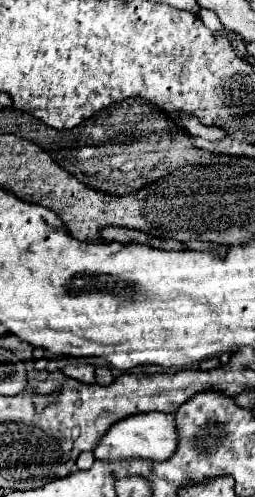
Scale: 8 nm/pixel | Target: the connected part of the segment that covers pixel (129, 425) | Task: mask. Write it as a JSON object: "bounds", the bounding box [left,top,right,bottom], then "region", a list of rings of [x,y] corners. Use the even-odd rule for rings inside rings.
{"bounds":[93,413,179,461],"region":[[[143,413],[143,415],[131,415],[127,419],[121,419],[121,423],[115,423],[111,431],[99,441],[99,447],[95,447],[93,455],[101,461],[129,461],[129,459],[145,459],[145,461],[167,461],[179,443],[177,423],[175,415],[167,413]]]}

